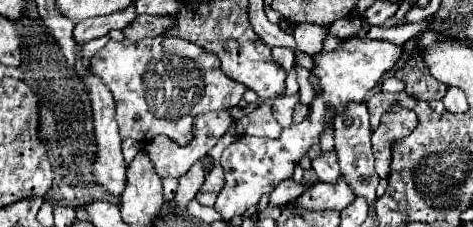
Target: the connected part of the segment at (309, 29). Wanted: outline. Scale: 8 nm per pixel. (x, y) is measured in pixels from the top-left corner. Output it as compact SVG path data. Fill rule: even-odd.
M302 23L302 25L296 25L294 29L294 39L298 43L298 49L308 55L322 53L322 43L326 35L328 35L328 29L314 23Z

